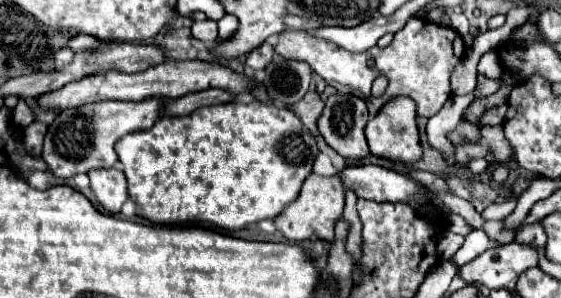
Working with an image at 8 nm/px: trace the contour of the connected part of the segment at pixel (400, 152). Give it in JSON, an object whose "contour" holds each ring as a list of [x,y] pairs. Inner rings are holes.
{"contour":[[[409,98],[391,100],[377,116],[373,116],[367,122],[365,136],[369,142],[371,154],[377,158],[385,158],[391,162],[403,162],[403,164],[415,164],[423,156],[423,148],[421,148],[417,124],[415,124],[415,104]]]}

